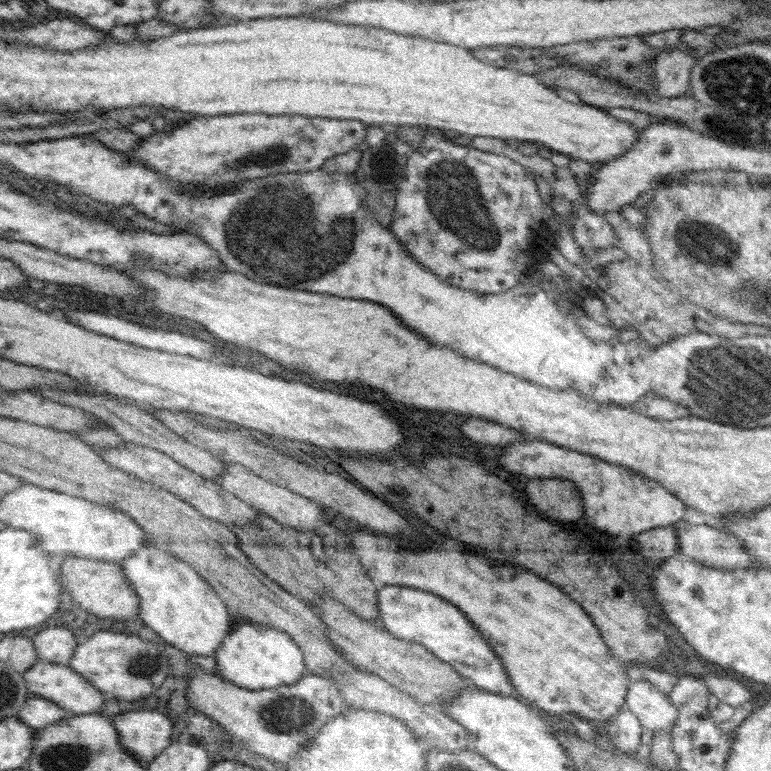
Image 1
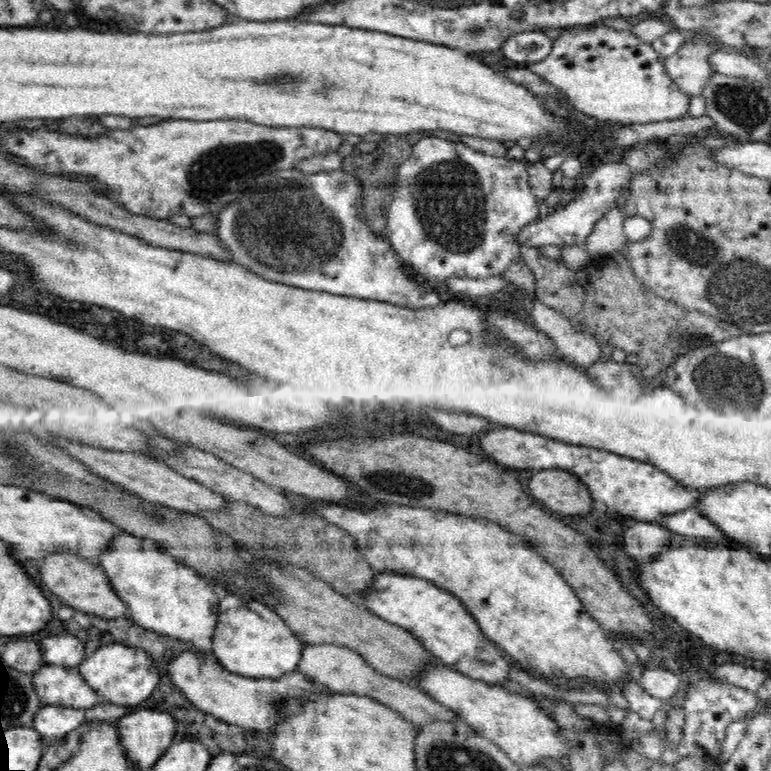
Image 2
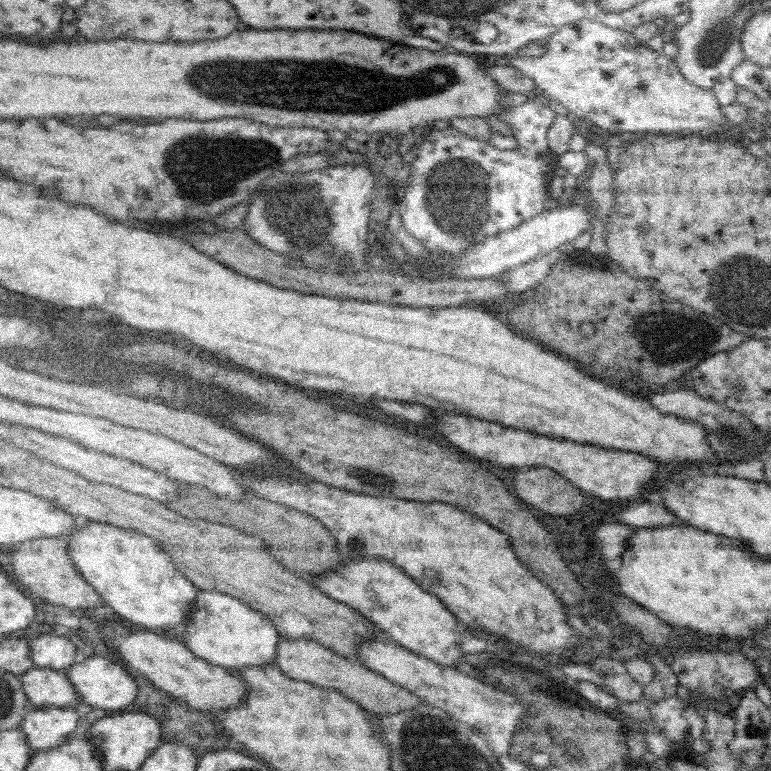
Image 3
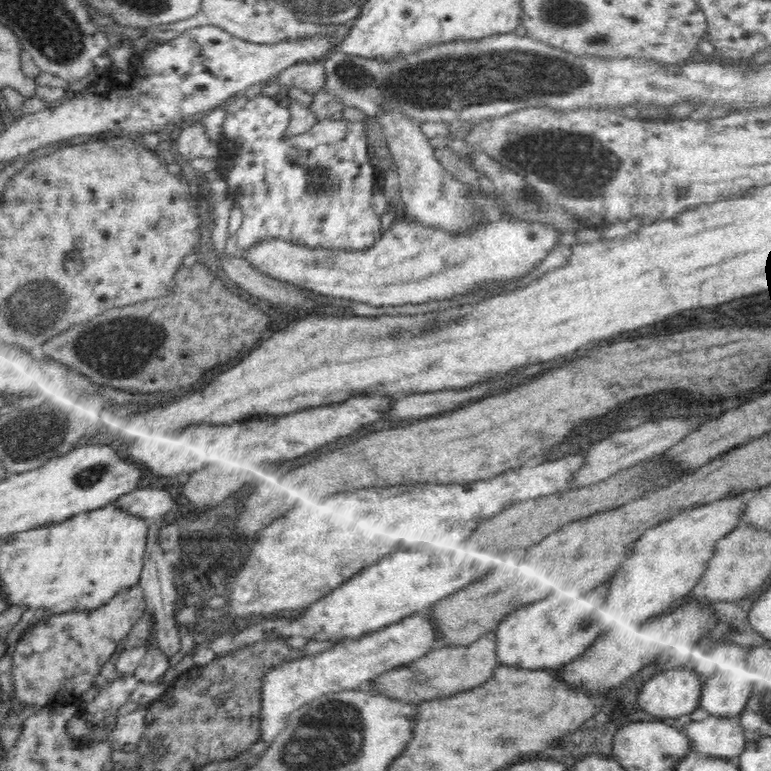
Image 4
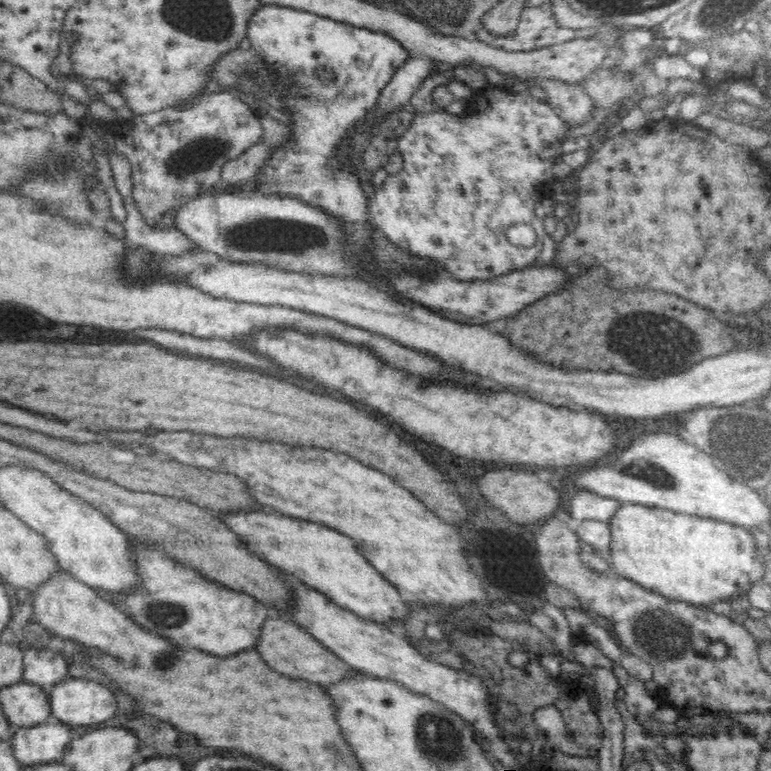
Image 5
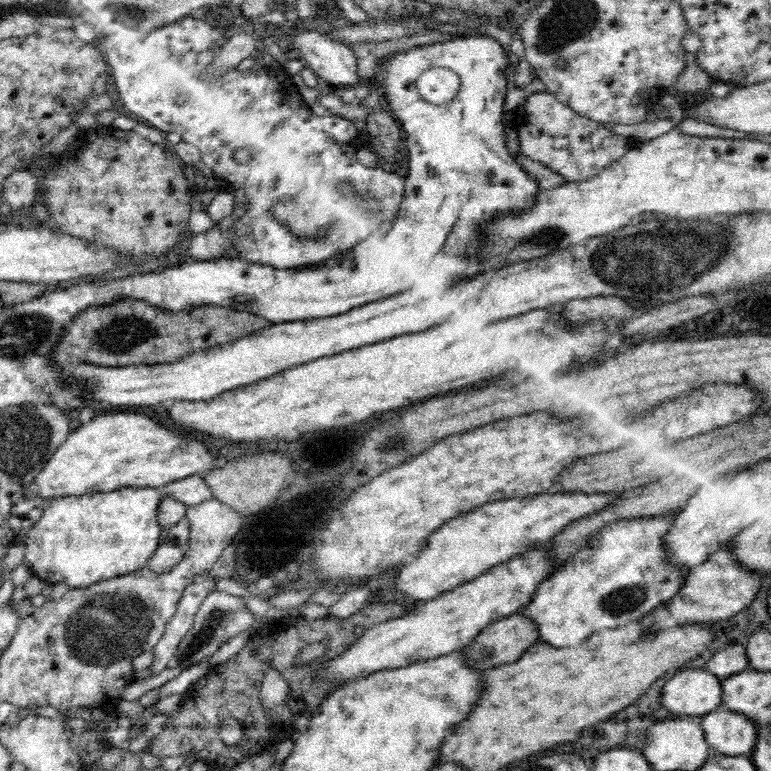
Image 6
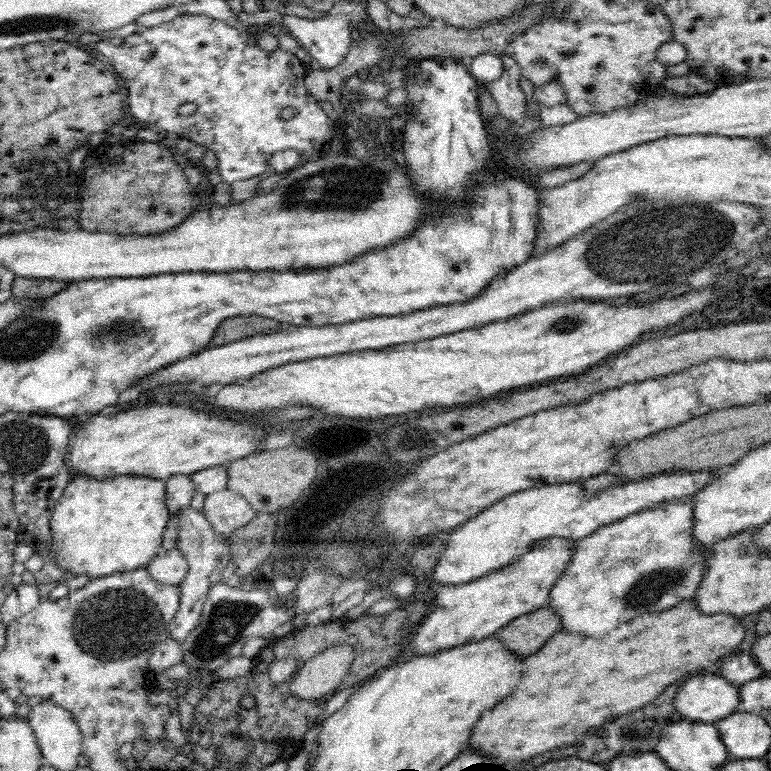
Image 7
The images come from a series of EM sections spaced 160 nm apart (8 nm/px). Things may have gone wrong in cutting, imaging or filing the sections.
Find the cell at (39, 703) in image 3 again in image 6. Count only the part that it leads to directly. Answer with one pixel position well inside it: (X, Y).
(753, 694)

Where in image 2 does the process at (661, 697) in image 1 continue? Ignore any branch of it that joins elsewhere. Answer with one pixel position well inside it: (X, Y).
(662, 685)

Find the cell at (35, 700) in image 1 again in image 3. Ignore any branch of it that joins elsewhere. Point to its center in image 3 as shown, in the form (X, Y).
(49, 728)

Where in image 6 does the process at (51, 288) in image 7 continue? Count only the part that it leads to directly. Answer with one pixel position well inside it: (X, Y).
(9, 293)

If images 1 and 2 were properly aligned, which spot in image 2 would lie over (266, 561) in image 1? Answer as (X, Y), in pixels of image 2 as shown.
(275, 563)

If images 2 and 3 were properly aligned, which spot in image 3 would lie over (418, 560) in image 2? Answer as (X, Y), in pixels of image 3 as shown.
(411, 560)

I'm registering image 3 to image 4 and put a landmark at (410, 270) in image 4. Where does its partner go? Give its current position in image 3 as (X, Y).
(357, 261)

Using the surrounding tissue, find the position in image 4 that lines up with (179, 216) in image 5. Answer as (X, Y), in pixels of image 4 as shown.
(587, 216)

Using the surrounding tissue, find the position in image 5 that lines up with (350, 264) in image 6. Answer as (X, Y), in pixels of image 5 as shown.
(417, 264)

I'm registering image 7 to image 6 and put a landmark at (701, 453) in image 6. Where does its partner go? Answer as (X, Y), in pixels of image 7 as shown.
(689, 448)

